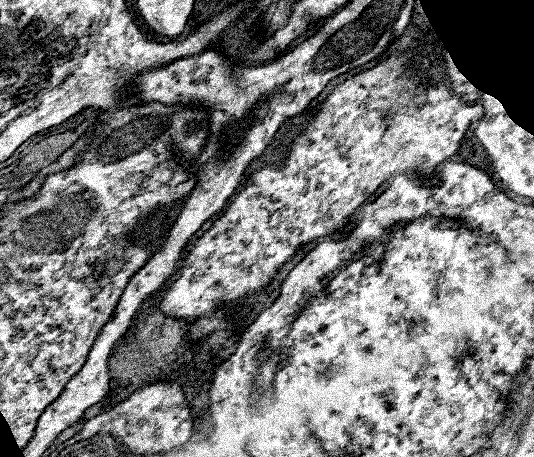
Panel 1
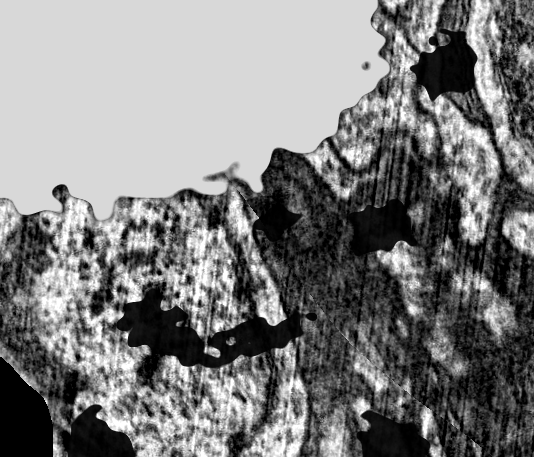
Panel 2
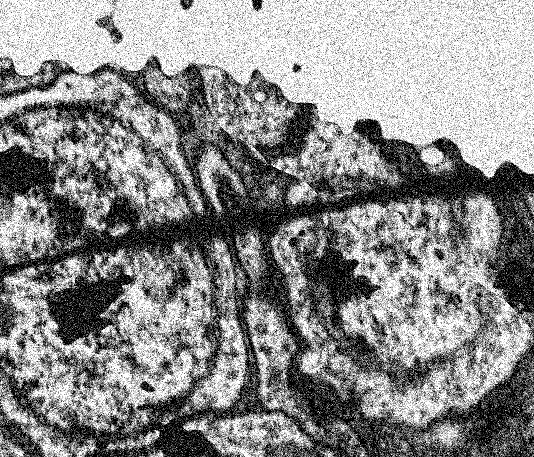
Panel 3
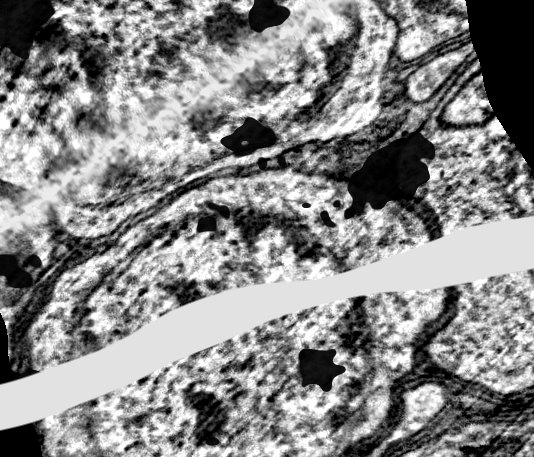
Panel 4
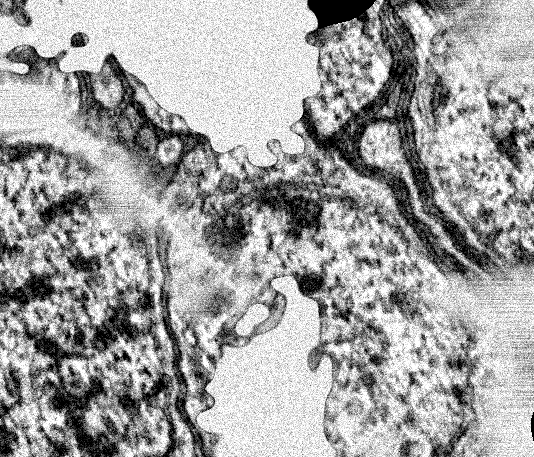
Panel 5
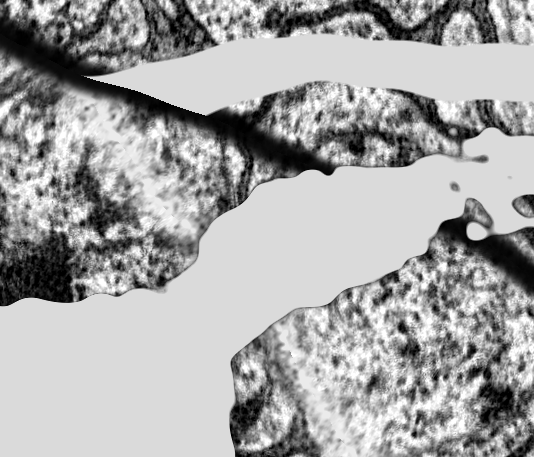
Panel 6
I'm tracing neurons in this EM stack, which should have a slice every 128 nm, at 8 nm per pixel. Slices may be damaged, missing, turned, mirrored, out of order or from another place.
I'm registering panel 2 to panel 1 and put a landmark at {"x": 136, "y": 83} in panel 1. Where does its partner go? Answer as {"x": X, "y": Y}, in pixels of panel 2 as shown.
{"x": 479, "y": 180}

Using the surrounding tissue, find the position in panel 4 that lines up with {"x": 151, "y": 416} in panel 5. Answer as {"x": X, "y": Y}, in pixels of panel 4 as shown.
{"x": 122, "y": 180}

